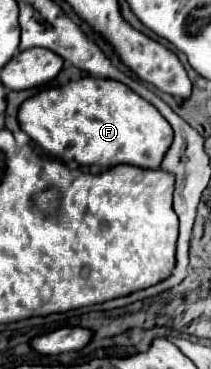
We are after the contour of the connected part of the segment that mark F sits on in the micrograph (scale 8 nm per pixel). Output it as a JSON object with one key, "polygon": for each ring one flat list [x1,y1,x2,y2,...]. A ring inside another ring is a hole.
{"polygon":[[84,77,60,89,44,89,38,95,26,99,18,111,20,129,36,141,50,157,60,159,64,163,76,161,78,165,98,163,102,167,112,167,118,163,136,165,140,169,156,169,172,143,172,127,158,113,154,105,144,101,124,83,112,79,94,79]]}

